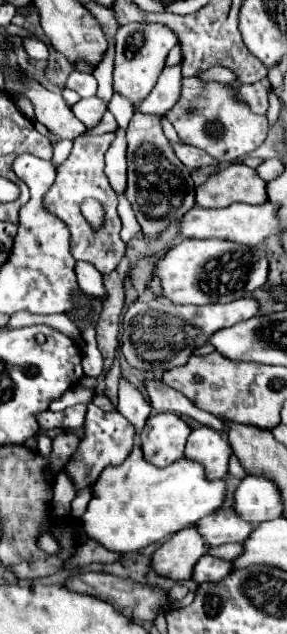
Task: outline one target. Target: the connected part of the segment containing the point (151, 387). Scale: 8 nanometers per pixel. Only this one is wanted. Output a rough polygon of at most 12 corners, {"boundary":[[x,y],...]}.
{"boundary":[[159,379],[143,381],[157,413],[177,413],[225,433],[211,413],[197,409],[183,393]]}

